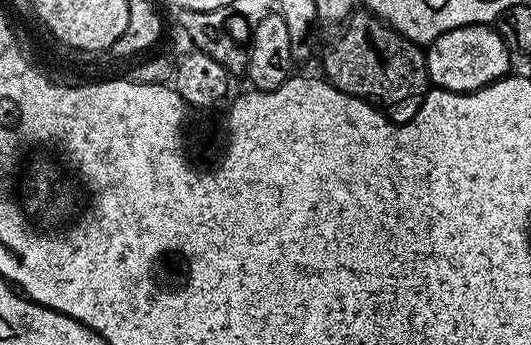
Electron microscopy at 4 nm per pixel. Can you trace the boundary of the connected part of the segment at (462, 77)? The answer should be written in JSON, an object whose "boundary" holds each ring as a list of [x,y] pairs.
{"boundary":[[[475,23],[442,33],[427,44],[428,82],[442,91],[477,91],[509,74],[513,56],[495,26]]]}

